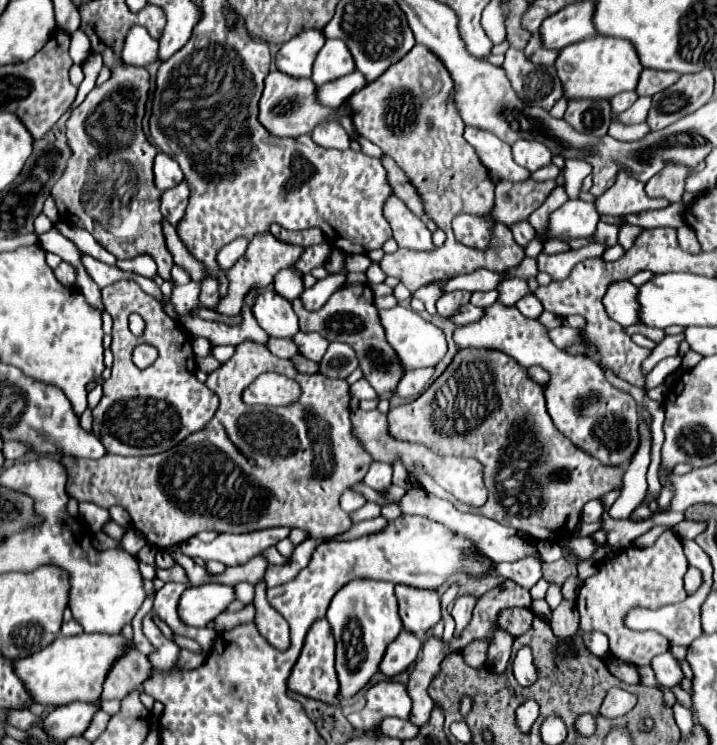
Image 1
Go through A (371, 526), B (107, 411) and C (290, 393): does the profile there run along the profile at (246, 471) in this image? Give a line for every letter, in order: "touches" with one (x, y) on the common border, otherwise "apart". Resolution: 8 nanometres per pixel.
A: touches (343, 532)
B: touches (181, 440)
C: touches (272, 405)

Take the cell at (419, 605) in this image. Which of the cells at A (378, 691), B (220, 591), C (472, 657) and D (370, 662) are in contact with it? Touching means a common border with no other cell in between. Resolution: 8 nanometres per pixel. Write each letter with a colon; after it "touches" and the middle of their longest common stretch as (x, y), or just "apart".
A: apart
B: apart
C: apart
D: touches (397, 608)

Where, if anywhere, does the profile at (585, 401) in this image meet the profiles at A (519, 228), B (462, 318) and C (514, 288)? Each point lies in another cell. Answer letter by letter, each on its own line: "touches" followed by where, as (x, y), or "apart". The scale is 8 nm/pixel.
A: apart
B: touches (473, 322)
C: touches (504, 303)

